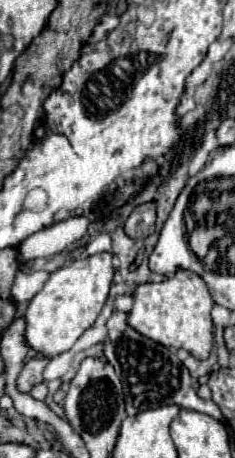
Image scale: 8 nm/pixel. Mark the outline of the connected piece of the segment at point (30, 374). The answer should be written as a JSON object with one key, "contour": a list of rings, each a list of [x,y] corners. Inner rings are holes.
{"contour":[[[37,354],[31,360],[27,360],[25,366],[23,366],[23,370],[21,370],[21,374],[19,374],[19,378],[17,378],[17,388],[21,392],[29,392],[35,384],[43,382],[41,374],[43,374],[47,362],[49,362],[49,358],[43,356],[43,354]]]}

